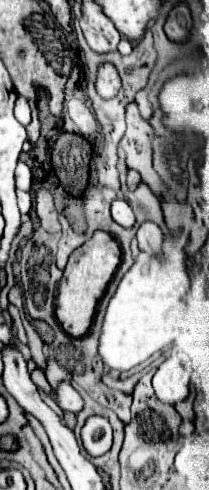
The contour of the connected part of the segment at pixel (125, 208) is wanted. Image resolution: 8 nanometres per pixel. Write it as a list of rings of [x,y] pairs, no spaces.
[[[115,200],[111,206],[111,214],[113,214],[113,220],[125,228],[131,228],[135,224],[135,214],[125,200]]]

